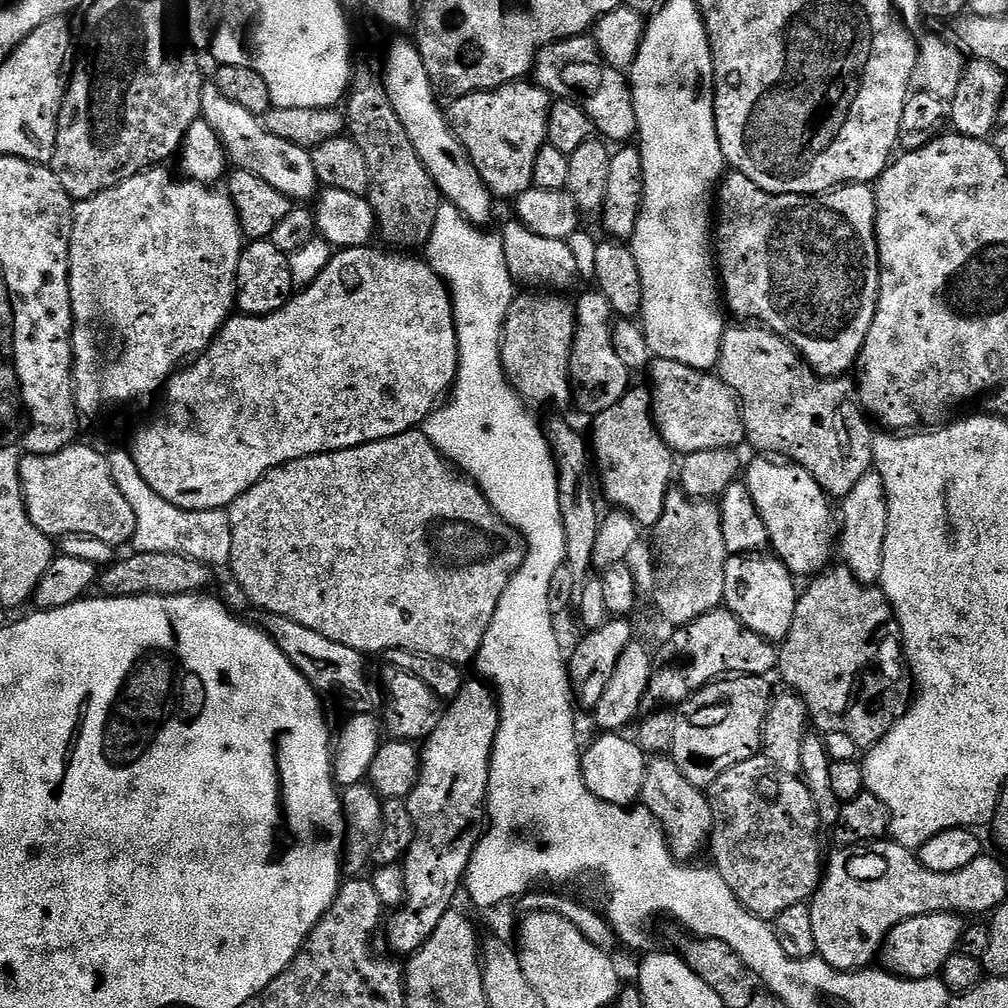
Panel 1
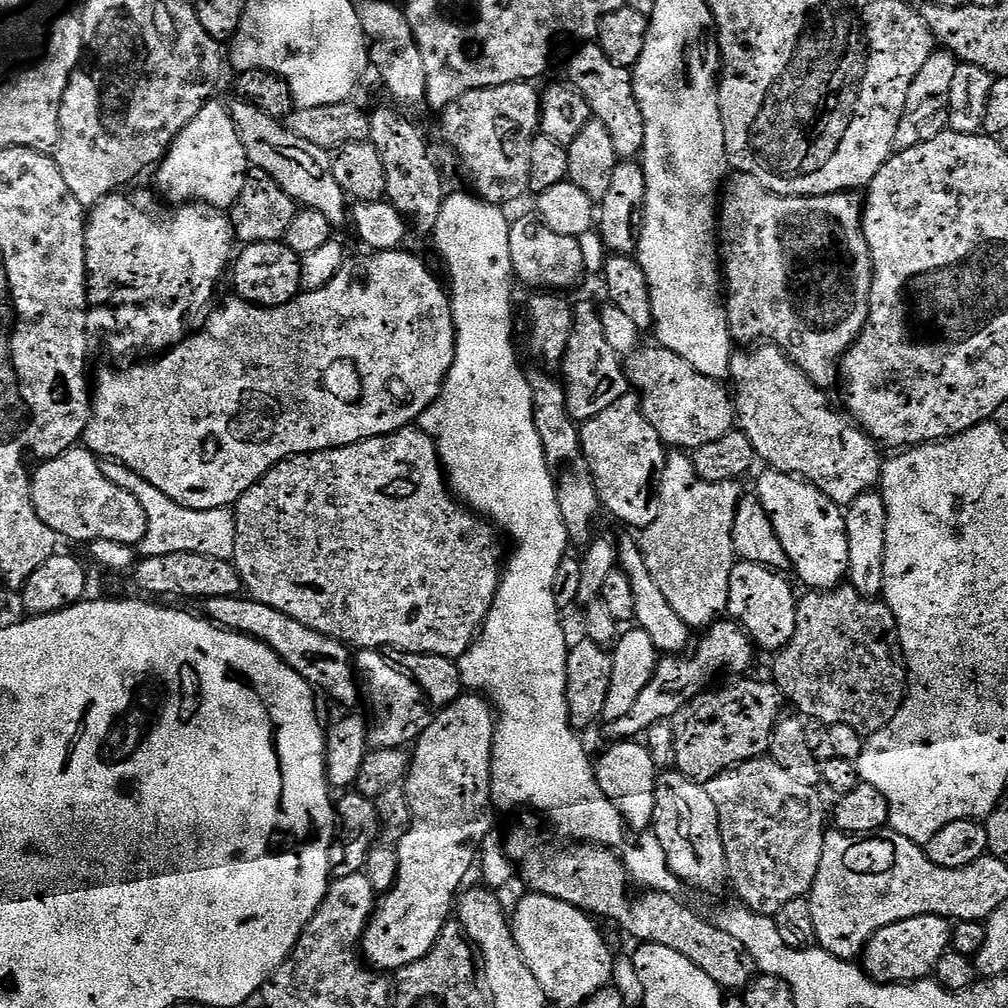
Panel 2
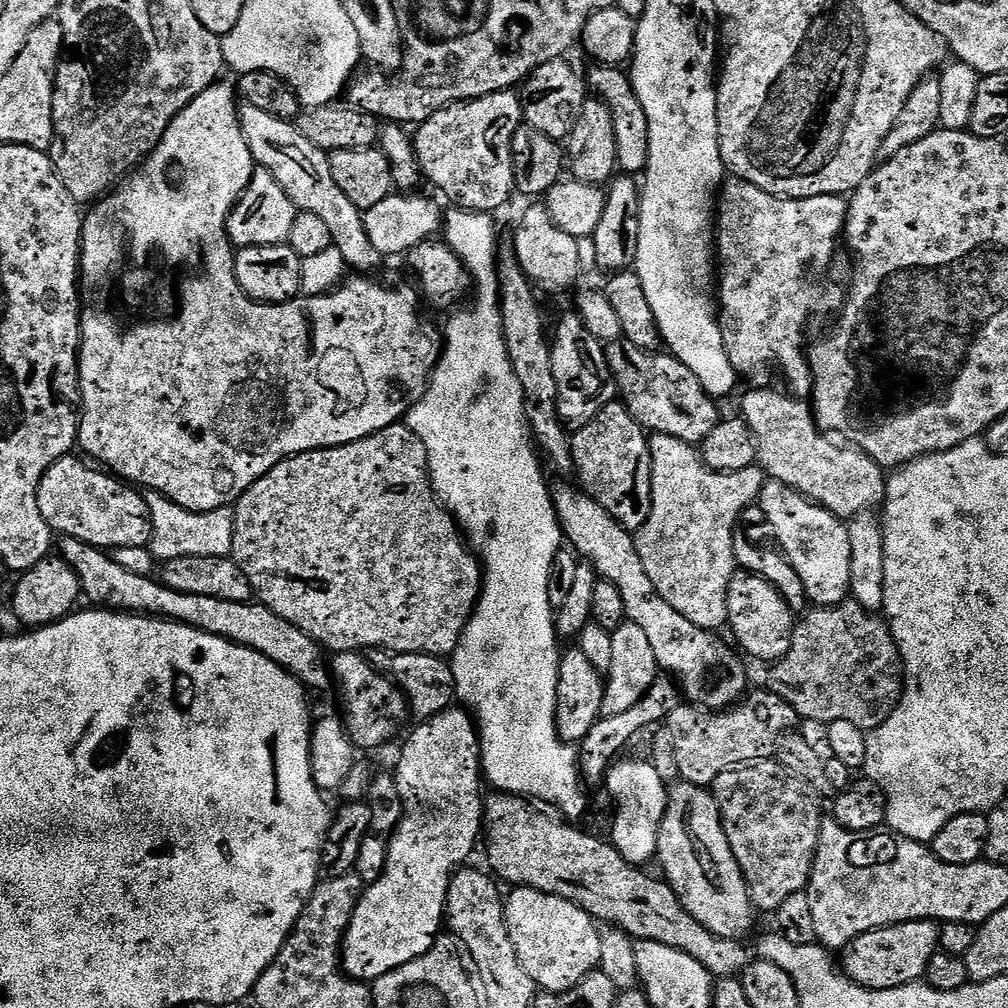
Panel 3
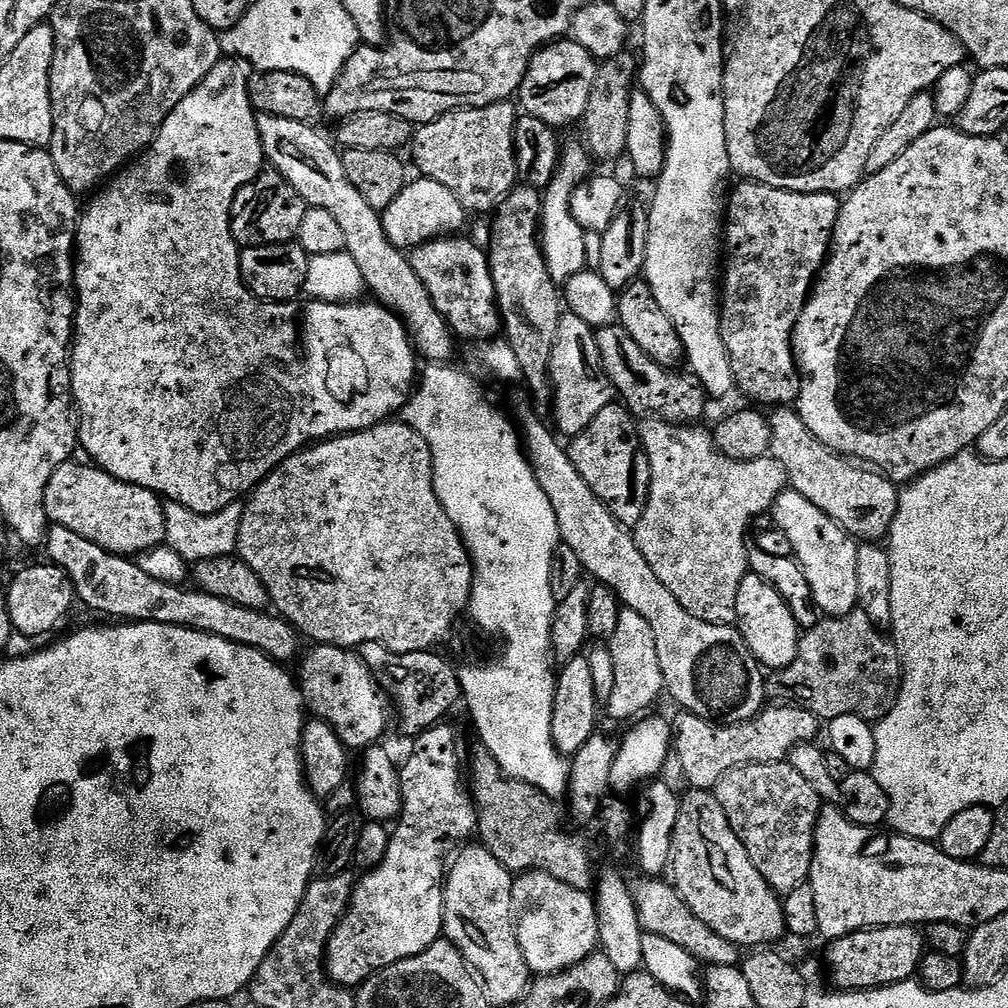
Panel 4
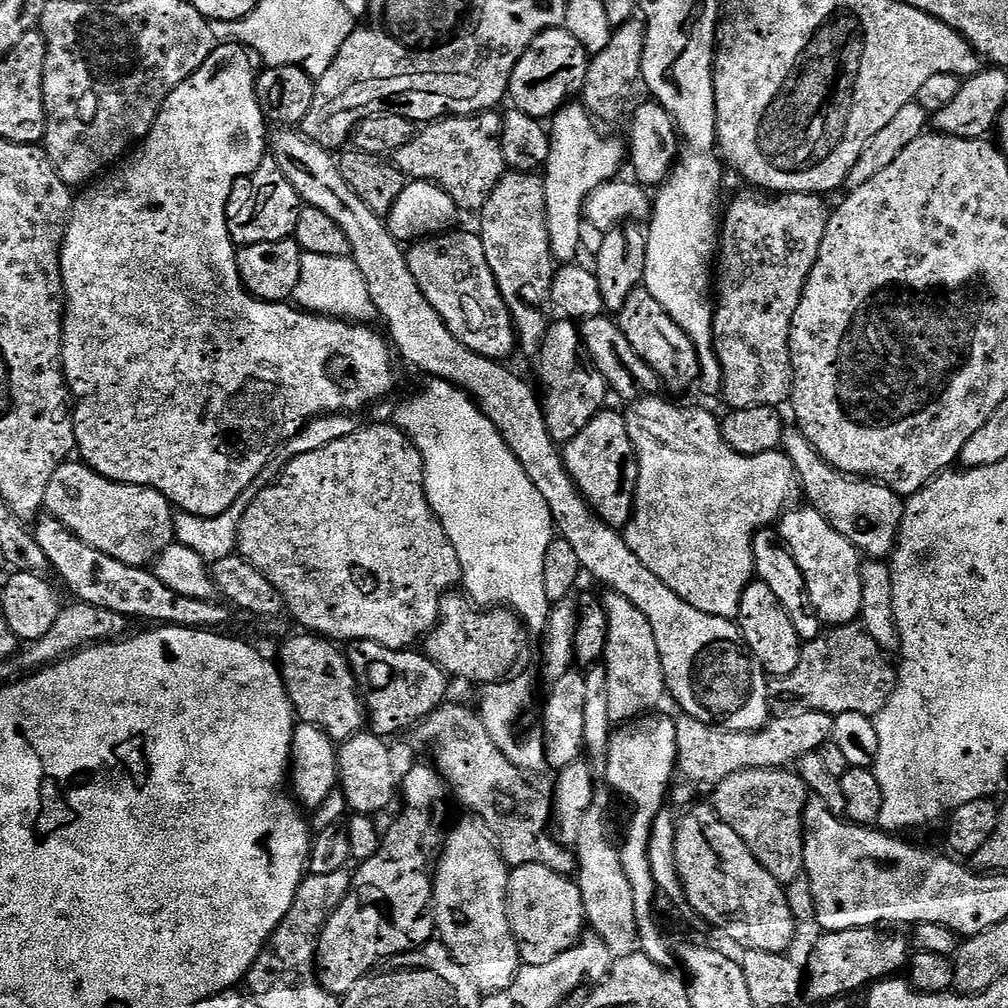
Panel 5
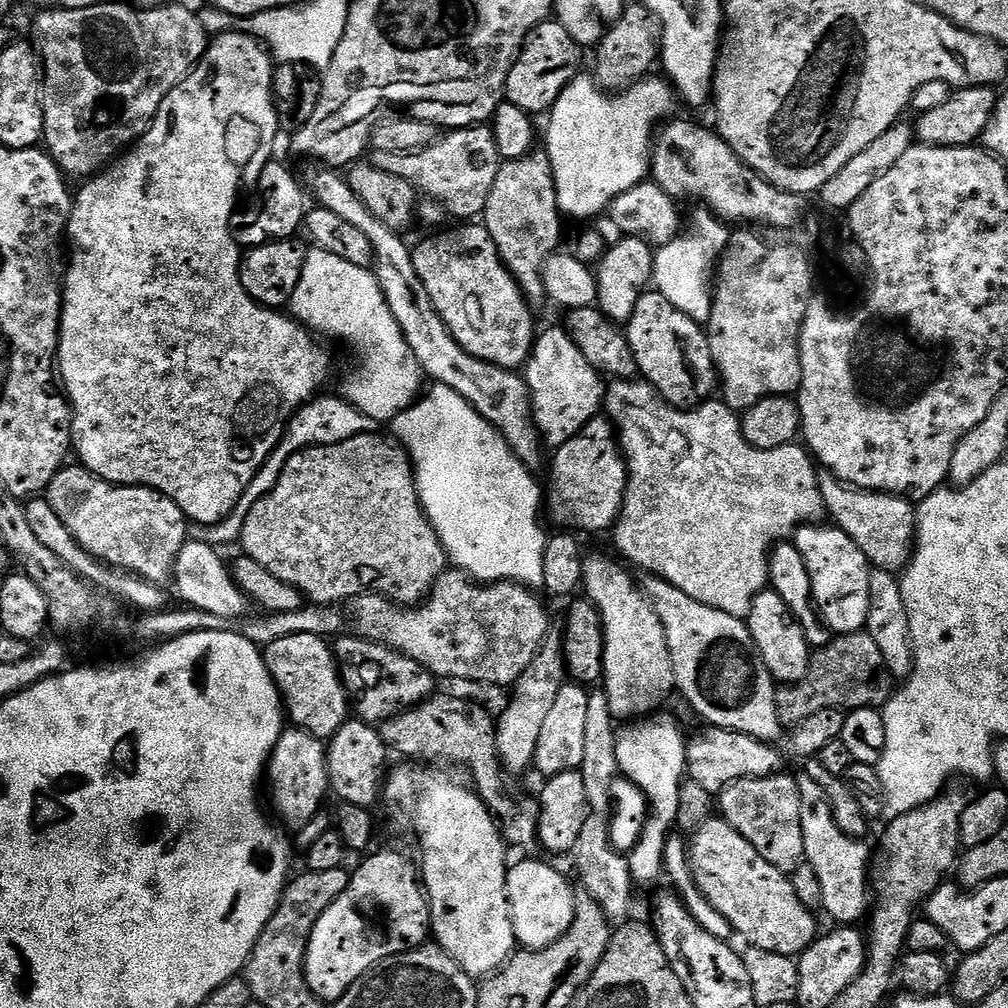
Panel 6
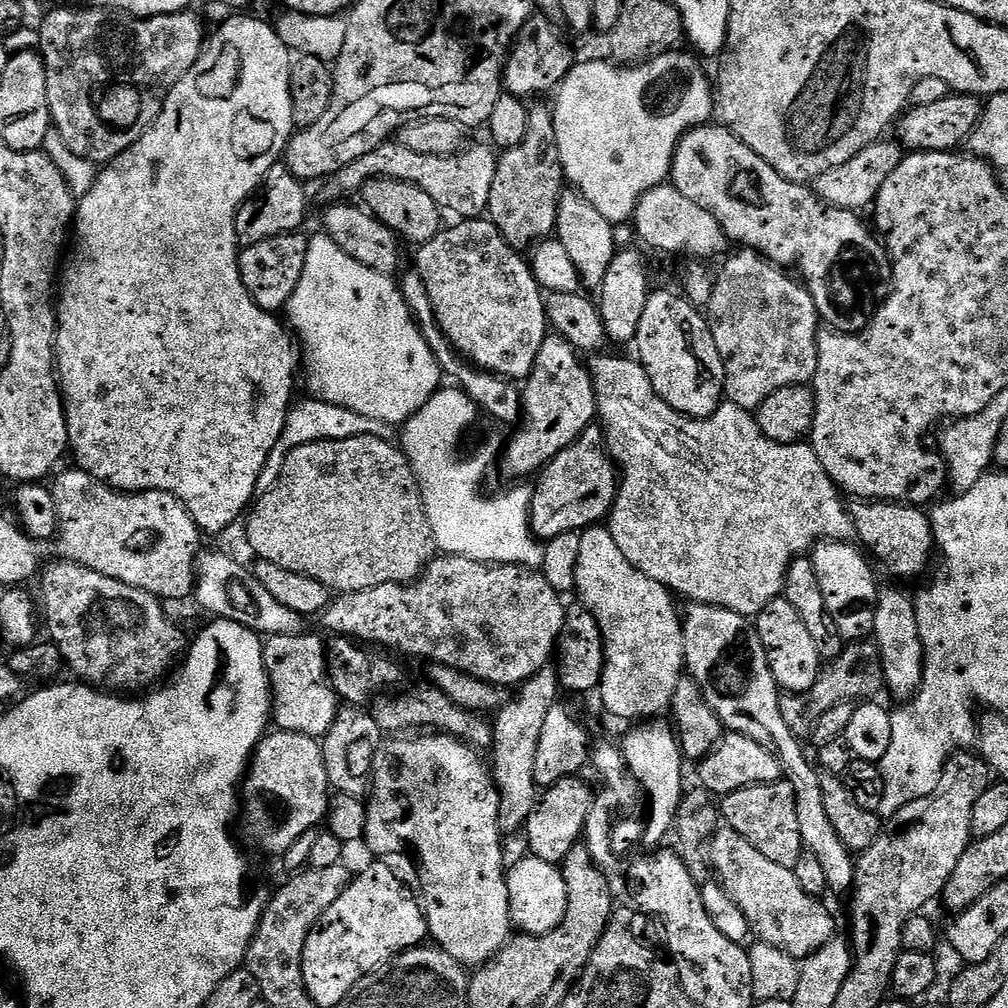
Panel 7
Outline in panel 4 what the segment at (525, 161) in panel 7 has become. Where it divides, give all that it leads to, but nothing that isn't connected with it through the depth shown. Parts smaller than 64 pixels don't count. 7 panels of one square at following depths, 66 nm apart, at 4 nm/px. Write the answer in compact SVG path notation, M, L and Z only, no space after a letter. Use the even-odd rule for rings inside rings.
M517 186L509 192L490 220L486 245L488 269L494 282L505 341L518 360L520 376L532 392L537 411L551 407L550 356L561 315L562 292L550 278L540 243L542 196L537 189Z

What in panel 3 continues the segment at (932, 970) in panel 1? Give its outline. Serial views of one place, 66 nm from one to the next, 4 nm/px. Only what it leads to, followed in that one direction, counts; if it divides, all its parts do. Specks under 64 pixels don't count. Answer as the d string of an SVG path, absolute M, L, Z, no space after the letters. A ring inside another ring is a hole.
M911 920L901 924L891 924L885 928L875 928L869 932L864 932L858 938L854 938L849 942L842 950L842 956L844 956L842 971L849 980L863 988L869 988L870 990L894 990L907 984L923 981L927 967L930 966L930 960L934 958L939 947L940 930L931 920Z

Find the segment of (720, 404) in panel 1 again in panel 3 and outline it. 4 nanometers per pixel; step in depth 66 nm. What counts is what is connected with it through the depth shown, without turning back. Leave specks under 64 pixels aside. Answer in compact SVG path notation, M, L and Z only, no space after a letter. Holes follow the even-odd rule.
M626 339L607 345L609 370L616 379L616 387L623 403L628 405L632 417L649 433L678 438L699 446L718 426L722 413L717 397L710 395L694 378L694 374L678 358L660 350L639 348ZM664 355L664 356L663 356Z

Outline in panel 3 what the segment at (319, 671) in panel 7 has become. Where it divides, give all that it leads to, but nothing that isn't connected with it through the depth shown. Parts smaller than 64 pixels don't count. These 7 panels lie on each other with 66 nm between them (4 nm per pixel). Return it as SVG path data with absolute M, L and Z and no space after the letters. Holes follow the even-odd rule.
M363 651L335 653L330 660L330 671L335 687L340 687L343 715L357 749L372 752L375 748L384 748L409 727L410 709L405 692L395 680L376 668Z

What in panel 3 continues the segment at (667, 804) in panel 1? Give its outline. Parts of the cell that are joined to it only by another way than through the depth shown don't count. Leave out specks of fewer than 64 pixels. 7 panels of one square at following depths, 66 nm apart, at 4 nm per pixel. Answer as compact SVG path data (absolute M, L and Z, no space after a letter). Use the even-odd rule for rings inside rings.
M676 782L668 788L668 805L658 834L656 855L658 863L664 867L663 879L667 880L674 894L678 894L678 902L682 902L688 913L697 922L702 922L702 926L706 926L710 934L735 940L744 940L747 937L747 932L751 930L752 923L758 916L758 909L752 902L742 868L730 848L730 842L727 841L723 818L720 816L715 798L707 787Z

